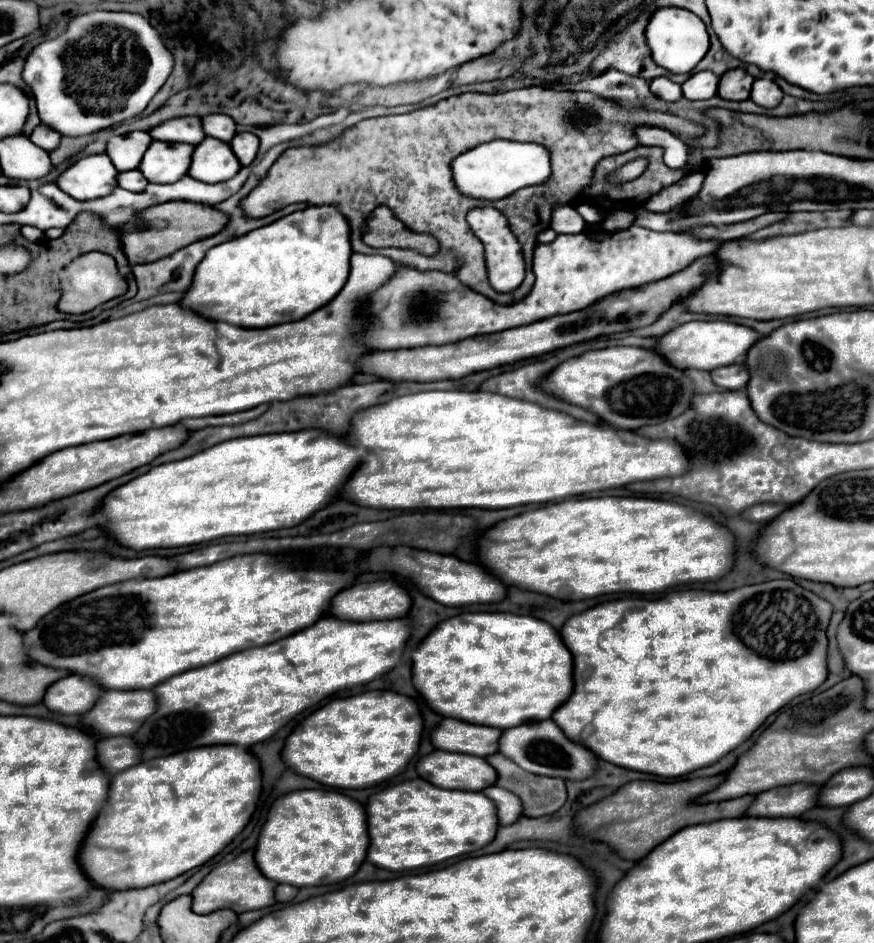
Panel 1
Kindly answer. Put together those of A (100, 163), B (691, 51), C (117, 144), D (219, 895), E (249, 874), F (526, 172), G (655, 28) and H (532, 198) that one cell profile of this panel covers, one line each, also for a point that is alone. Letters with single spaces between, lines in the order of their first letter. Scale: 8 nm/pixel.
A
B G
C
D E
F
H

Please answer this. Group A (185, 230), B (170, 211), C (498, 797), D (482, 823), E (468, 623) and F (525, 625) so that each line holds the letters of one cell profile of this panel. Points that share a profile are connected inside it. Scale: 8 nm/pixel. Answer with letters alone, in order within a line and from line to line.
A B
C
D
E F

